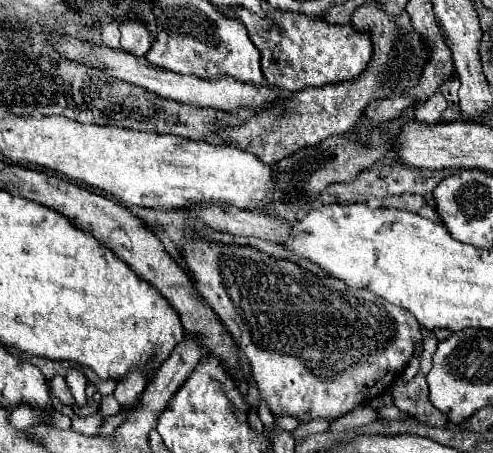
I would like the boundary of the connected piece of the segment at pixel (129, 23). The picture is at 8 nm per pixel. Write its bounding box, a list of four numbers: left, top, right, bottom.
[120,17,152,57]

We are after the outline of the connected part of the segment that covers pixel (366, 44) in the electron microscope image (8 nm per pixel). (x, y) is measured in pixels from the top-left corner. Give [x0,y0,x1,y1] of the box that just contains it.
[224,7,372,91]

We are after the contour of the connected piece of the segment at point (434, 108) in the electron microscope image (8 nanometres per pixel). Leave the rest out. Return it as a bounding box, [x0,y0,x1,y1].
[414,93,448,123]

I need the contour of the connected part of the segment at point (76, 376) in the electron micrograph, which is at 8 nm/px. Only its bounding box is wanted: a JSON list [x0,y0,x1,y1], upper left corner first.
[66,369,86,407]

